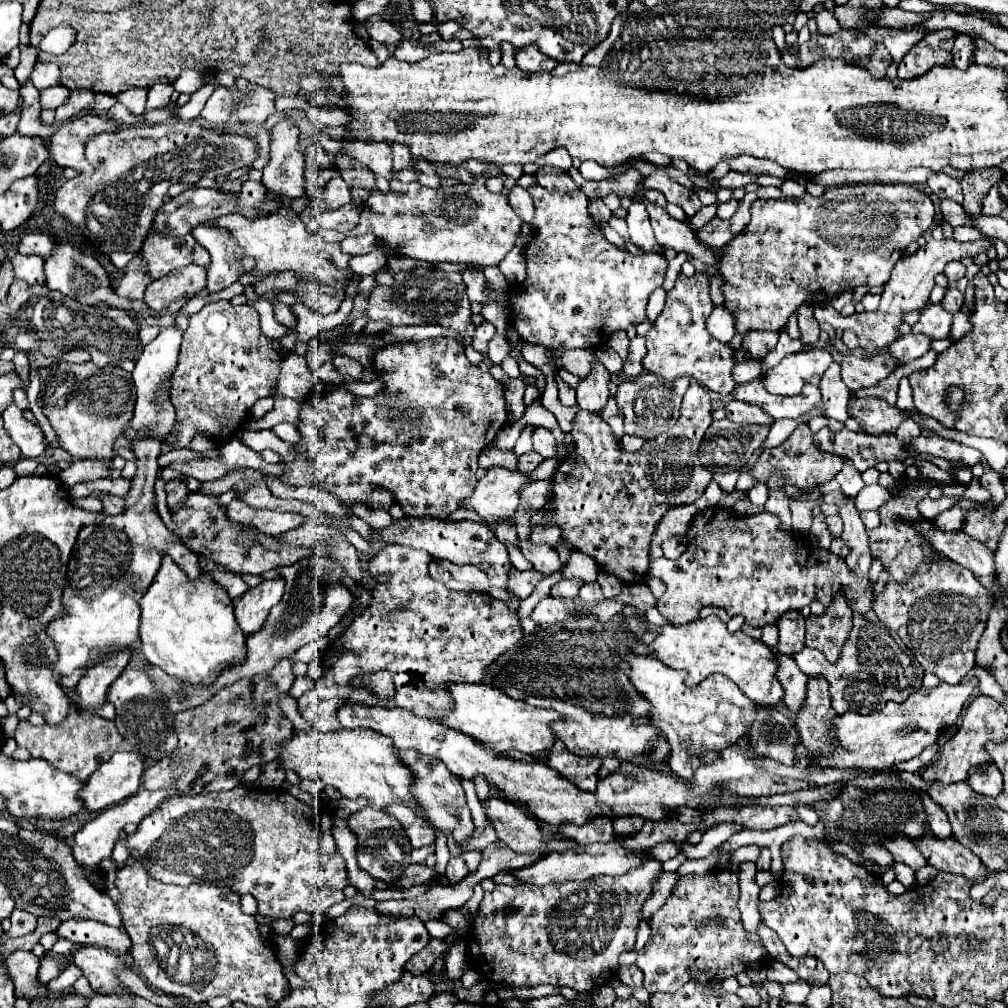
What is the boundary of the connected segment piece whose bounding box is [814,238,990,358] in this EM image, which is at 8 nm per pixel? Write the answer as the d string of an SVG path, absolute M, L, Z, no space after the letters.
M928 240L926 246L918 248L918 252L914 252L908 258L900 258L892 270L890 280L884 284L884 292L882 292L882 300L878 310L874 312L860 312L860 314L852 314L852 316L842 316L830 306L830 302L820 302L814 306L814 318L818 322L828 322L834 329L854 330L858 340L860 340L860 348L868 354L866 358L872 358L880 352L884 352L894 340L898 340L900 332L900 324L902 324L902 316L906 312L914 312L914 310L922 310L922 306L926 306L930 290L934 288L934 278L936 274L940 274L944 270L944 266L948 262L954 260L962 260L966 256L976 256L978 252L986 252L986 248L990 246L988 240L978 240L978 242L956 242L956 240Z

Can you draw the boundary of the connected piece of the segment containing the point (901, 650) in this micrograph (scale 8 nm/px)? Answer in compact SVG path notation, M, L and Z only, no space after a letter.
M870 612L854 614L850 638L844 642L838 662L826 662L822 674L830 682L832 708L836 714L844 714L846 710L872 712L882 708L888 700L904 702L918 688L924 670L906 644L898 638L898 634L882 626L878 616Z

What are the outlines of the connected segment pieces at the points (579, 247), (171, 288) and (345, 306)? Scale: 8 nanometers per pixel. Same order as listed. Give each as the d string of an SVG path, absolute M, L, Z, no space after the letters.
M532 186L528 188L528 192L532 194L534 198L534 206L536 206L536 214L534 214L534 228L536 228L536 236L530 240L528 248L526 248L526 262L528 262L528 274L526 274L526 280L522 286L514 286L512 292L510 292L510 316L512 316L512 322L514 322L514 328L518 330L520 338L530 342L530 344L540 344L548 350L558 350L558 348L564 348L564 350L570 350L570 348L590 348L594 344L600 344L604 340L604 326L608 326L608 338L610 334L614 334L616 330L626 330L628 326L636 326L640 324L644 318L646 318L646 304L648 304L648 296L658 288L662 286L664 282L664 276L666 276L666 270L668 270L668 262L662 254L642 254L642 256L632 256L628 250L620 250L616 248L614 244L610 244L602 230L598 228L598 224L592 220L592 216L588 214L588 198L582 194L582 192L570 192L570 194L562 194L562 192L548 192L546 188L542 186Z
M190 264L182 270L174 270L160 280L152 280L146 288L144 302L152 310L164 310L170 300L186 294L194 294L206 286L206 270L202 266Z
M354 273L352 284L347 288L346 298L342 302L338 312L326 316L318 316L318 314L314 314L310 308L306 308L306 306L300 304L300 302L296 302L296 304L292 306L292 312L294 312L296 318L298 318L298 326L294 328L294 330L298 332L298 342L296 342L296 350L294 350L296 354L304 356L304 354L306 354L306 342L318 336L324 332L324 330L332 330L346 322L353 308L353 301L358 293L360 280L362 280L362 276Z

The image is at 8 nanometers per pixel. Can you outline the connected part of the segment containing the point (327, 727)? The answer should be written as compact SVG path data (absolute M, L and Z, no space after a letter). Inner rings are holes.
M386 546L378 552L376 558L370 560L368 572L372 576L388 574L386 582L376 582L372 588L374 602L352 620L352 624L328 646L322 654L324 664L324 678L314 684L300 700L298 710L300 714L314 724L320 732L334 732L342 726L338 724L338 710L346 702L362 702L368 706L400 706L414 712L420 718L438 720L438 714L446 714L450 710L450 694L442 690L446 682L486 682L490 666L508 650L514 648L522 638L522 628L518 616L508 606L500 604L498 600L490 600L482 594L472 596L470 592L450 590L444 584L430 578L428 570L416 564L416 550L406 546ZM372 670L390 670L396 686L396 696L390 700L368 698L366 690L352 690L348 686L350 678L358 674L366 674Z

